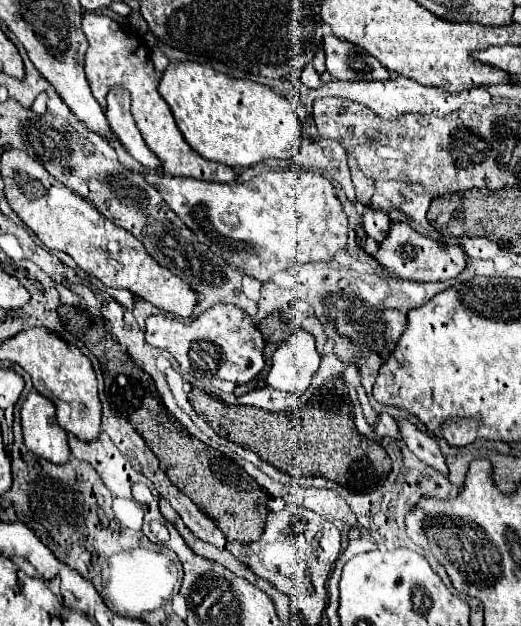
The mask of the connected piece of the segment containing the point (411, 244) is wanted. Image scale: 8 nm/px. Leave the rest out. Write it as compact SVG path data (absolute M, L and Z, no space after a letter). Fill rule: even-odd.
M394 222L386 234L386 240L378 242L378 250L374 260L384 266L386 274L402 280L418 280L418 282L438 282L456 278L466 268L466 254L456 244L442 244L432 238L418 234L406 222Z

